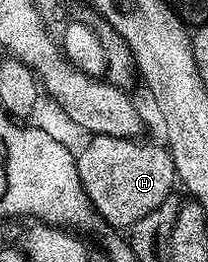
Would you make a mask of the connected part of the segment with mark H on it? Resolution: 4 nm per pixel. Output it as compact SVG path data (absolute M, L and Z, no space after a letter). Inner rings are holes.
M98 134L87 139L84 151L76 158L84 195L91 202L93 211L109 222L109 227L130 228L167 198L173 197L172 185L177 185L172 152L167 145L156 142L140 142L139 137L119 138Z

